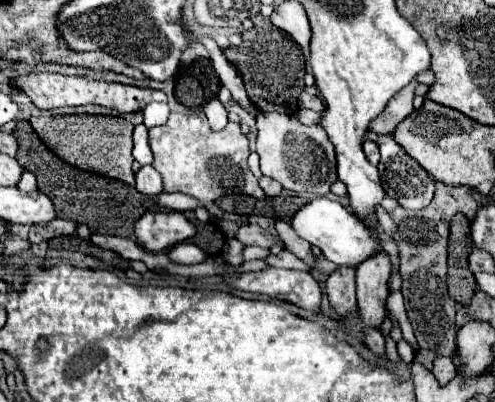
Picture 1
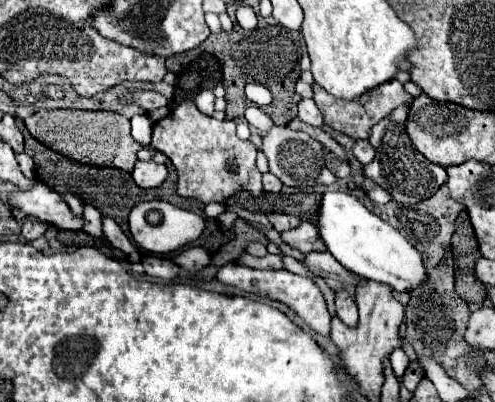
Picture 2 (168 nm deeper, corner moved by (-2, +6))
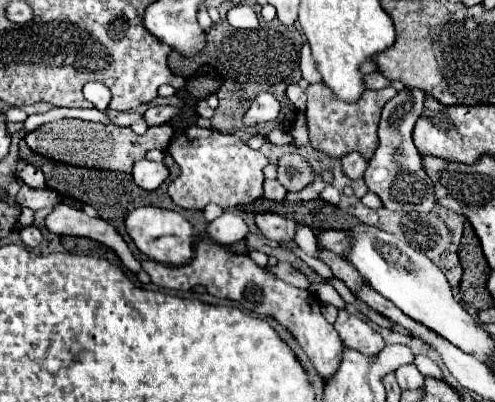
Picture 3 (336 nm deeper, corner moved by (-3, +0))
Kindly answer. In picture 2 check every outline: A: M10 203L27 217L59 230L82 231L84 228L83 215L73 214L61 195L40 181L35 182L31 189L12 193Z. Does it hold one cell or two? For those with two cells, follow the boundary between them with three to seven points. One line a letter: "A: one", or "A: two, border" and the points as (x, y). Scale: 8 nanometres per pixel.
A: one

